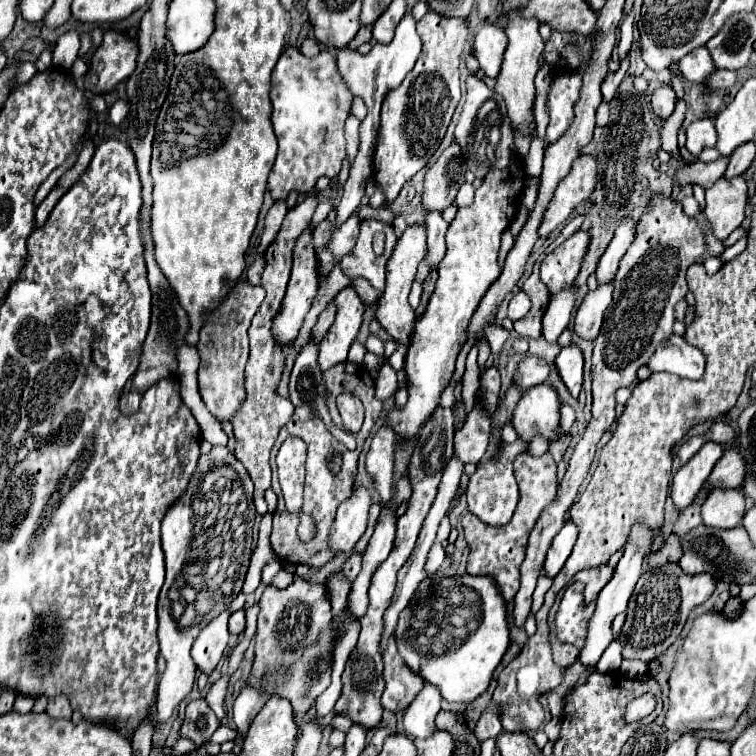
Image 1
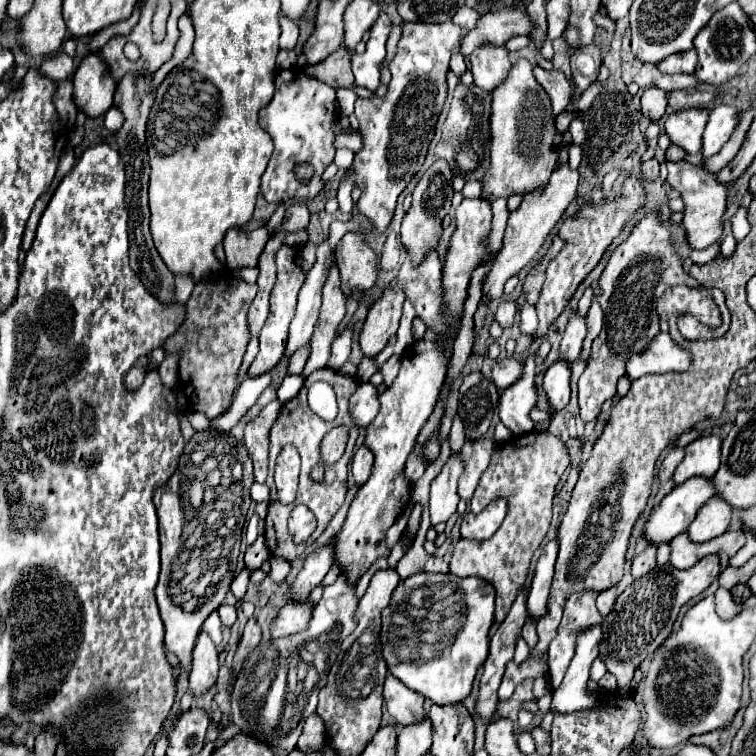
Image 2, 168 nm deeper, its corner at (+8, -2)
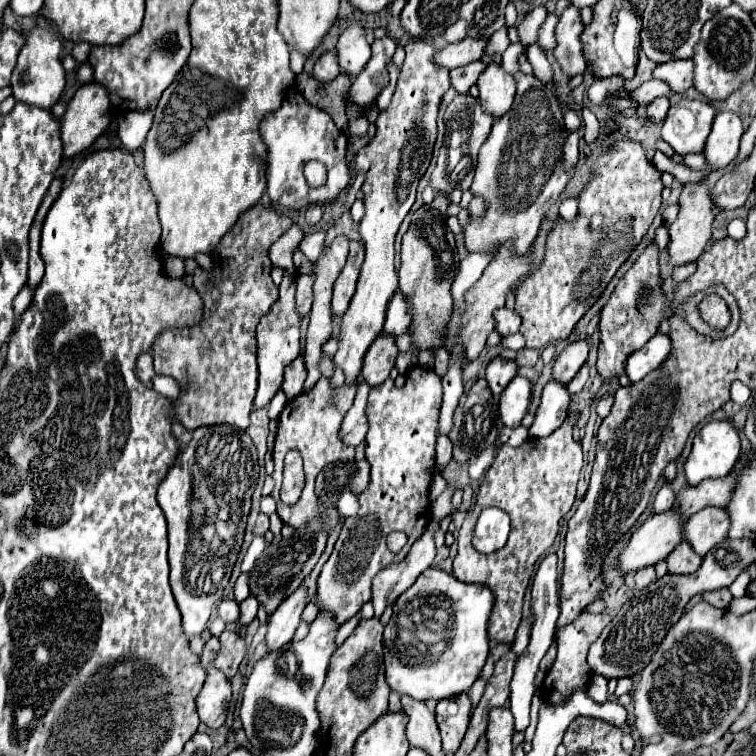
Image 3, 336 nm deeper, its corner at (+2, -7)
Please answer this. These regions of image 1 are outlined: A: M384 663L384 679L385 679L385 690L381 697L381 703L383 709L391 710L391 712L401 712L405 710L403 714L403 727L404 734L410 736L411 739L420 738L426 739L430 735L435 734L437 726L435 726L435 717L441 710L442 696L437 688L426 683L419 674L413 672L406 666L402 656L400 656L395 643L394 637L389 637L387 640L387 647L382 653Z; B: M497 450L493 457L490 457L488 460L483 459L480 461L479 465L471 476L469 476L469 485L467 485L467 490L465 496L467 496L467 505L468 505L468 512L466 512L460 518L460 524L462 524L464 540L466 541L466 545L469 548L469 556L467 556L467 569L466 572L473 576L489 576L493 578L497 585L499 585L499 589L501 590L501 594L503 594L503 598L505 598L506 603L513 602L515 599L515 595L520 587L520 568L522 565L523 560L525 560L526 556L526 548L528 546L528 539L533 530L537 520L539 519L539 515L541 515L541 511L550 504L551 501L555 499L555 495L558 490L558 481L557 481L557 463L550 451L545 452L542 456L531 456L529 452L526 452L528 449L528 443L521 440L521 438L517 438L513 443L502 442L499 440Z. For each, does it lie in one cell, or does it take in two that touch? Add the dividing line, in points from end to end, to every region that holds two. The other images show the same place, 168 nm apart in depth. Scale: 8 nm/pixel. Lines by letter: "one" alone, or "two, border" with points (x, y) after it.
A: two, border (425, 682), (415, 696), (405, 710)
B: two, border (525, 451), (512, 462), (519, 496), (510, 520), (500, 526), (493, 526), (467, 512)

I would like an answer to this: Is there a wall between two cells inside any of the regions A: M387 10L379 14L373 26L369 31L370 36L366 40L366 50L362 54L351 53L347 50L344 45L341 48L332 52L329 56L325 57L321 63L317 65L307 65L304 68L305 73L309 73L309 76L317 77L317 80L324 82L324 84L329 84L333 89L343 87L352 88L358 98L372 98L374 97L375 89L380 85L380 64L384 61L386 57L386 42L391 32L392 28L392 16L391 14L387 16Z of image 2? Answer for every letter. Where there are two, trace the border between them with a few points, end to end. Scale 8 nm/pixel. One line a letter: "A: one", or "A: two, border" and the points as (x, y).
A: two, border (353, 54), (351, 56), (351, 70), (354, 83), (365, 87), (373, 93)

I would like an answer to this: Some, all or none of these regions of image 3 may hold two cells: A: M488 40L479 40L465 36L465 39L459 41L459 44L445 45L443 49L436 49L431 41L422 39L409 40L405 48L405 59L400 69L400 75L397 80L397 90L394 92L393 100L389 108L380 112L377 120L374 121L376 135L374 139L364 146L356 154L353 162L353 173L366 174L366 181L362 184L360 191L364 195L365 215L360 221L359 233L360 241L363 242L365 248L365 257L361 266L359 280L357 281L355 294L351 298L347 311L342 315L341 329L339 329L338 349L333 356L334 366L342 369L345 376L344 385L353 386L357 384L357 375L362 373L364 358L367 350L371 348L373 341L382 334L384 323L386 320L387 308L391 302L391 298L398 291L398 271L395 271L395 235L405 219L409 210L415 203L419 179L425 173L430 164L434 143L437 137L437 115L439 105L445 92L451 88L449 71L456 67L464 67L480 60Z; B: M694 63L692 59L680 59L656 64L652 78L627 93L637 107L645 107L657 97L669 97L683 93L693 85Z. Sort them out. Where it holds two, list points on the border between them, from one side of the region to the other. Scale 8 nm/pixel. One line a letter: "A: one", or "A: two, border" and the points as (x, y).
A: two, border (437, 49), (431, 56), (431, 59), (437, 64), (450, 69)
B: two, border (651, 78), (660, 79), (672, 93)

